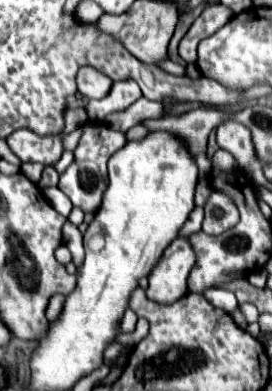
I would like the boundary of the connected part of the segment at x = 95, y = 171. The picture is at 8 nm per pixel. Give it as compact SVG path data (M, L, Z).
M92 121L92 123L84 125L78 147L74 149L74 161L60 175L60 183L58 183L58 189L68 195L68 199L72 201L74 207L80 207L84 213L96 211L100 207L102 195L104 195L104 191L108 187L106 163L124 145L126 145L126 137L124 137L122 131L116 131L116 129L112 129L110 125L106 125L102 121Z

